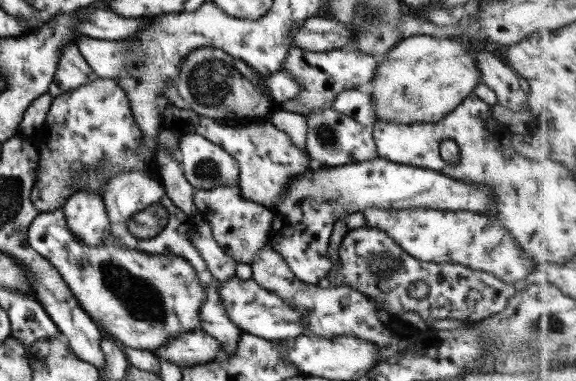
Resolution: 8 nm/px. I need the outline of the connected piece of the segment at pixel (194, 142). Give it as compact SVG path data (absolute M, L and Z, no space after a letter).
M197 133L180 135L180 154L184 177L196 189L240 183L238 161L204 136Z

